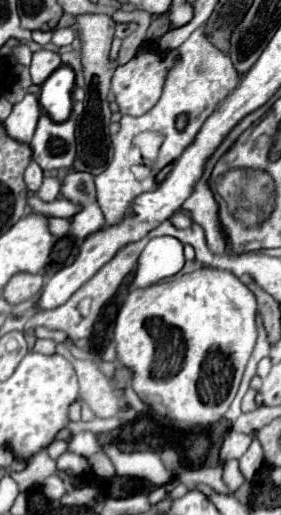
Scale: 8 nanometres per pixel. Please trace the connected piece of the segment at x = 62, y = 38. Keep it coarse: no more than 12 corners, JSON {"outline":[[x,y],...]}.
{"outline":[[72,28],[52,30],[56,46],[68,46],[74,40]]}

